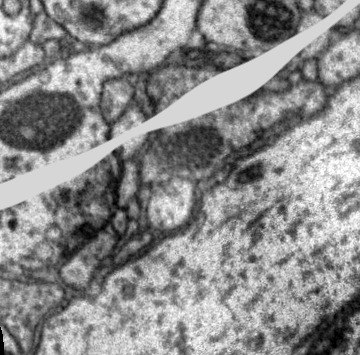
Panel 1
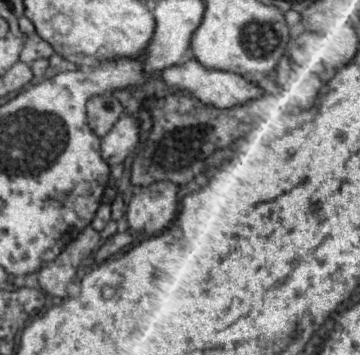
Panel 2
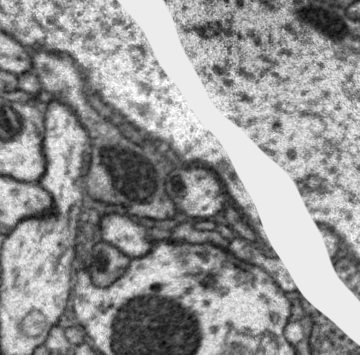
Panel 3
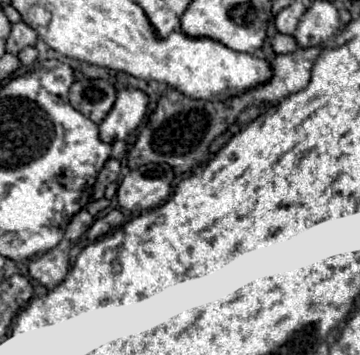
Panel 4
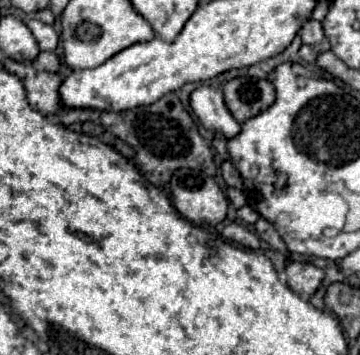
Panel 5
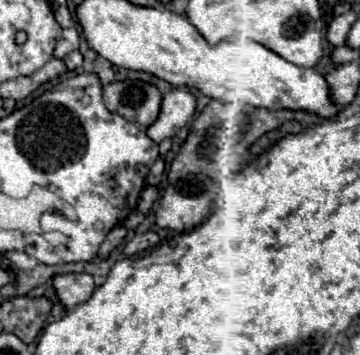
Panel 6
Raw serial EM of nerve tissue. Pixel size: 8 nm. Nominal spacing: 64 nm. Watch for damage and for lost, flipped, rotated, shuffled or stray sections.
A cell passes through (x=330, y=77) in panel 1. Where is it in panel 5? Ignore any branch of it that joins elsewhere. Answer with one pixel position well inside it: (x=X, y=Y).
(x=15, y=41)

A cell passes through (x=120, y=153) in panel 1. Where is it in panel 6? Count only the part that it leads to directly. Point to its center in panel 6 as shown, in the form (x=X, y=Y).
(x=178, y=106)

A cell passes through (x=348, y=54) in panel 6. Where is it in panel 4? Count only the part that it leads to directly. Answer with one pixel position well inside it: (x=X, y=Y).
(x=282, y=45)

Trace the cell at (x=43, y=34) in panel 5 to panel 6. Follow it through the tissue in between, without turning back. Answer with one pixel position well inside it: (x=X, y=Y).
(x=337, y=34)

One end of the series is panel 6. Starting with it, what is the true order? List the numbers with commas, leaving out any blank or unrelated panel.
6, 5, 4, 3, 2, 1

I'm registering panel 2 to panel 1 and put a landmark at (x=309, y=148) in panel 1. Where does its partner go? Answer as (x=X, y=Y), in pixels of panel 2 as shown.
(x=294, y=142)

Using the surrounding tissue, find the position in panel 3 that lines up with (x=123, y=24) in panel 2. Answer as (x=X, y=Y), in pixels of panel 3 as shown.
(x=29, y=257)

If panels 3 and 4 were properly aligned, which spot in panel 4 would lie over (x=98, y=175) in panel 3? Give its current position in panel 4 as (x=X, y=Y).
(x=178, y=103)

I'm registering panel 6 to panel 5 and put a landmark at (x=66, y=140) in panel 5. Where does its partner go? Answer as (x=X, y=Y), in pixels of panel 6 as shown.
(x=315, y=136)

